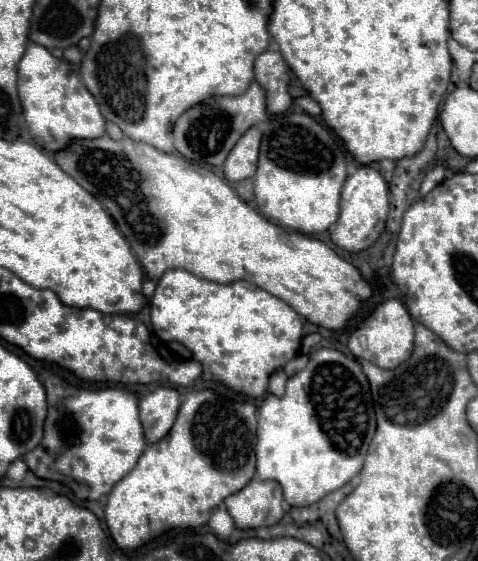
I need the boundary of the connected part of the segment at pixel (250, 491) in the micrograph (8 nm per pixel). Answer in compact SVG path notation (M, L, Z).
M253 478L241 492L225 500L225 508L241 530L273 526L283 518L283 494L275 480Z

